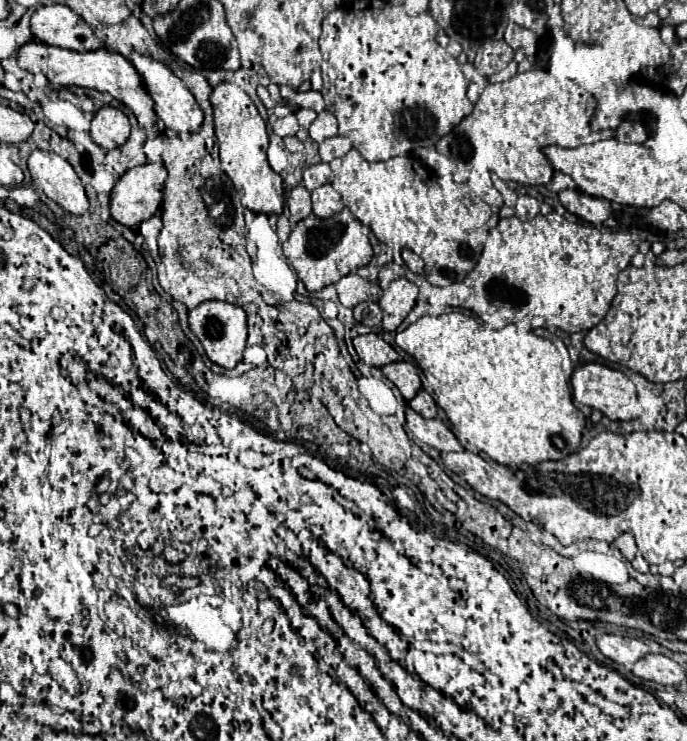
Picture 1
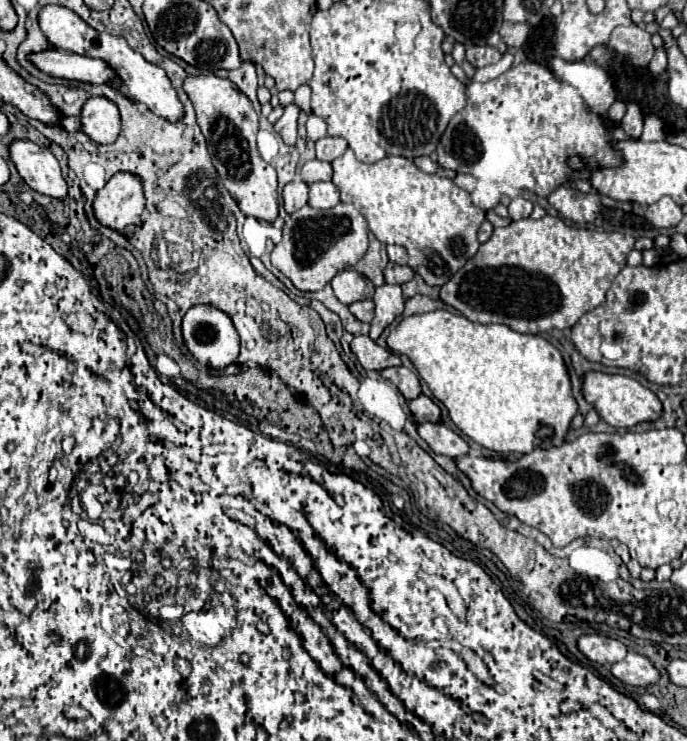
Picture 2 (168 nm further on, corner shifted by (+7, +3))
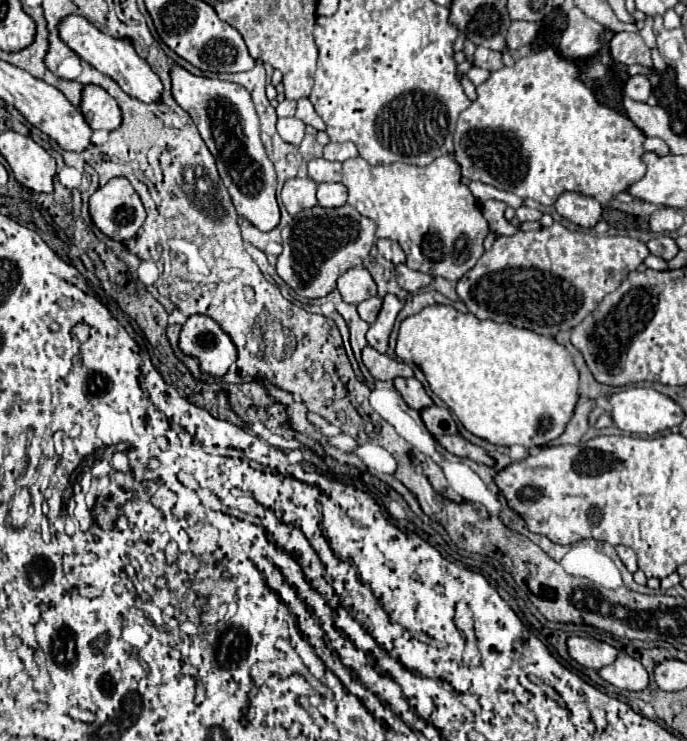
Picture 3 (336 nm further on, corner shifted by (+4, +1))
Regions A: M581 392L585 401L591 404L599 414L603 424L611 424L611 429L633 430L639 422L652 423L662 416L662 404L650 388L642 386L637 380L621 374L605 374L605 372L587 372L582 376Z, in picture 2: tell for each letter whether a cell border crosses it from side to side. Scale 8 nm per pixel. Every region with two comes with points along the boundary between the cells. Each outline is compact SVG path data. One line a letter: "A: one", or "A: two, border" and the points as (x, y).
A: one

